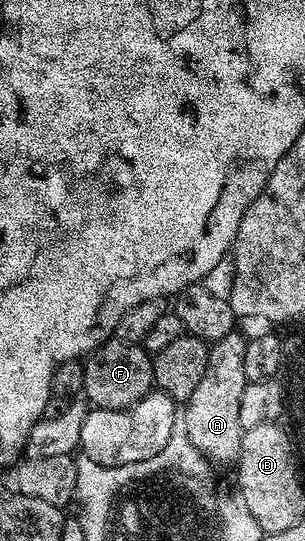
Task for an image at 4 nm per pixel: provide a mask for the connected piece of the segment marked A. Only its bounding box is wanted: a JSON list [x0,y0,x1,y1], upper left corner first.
[185,331,247,466]

